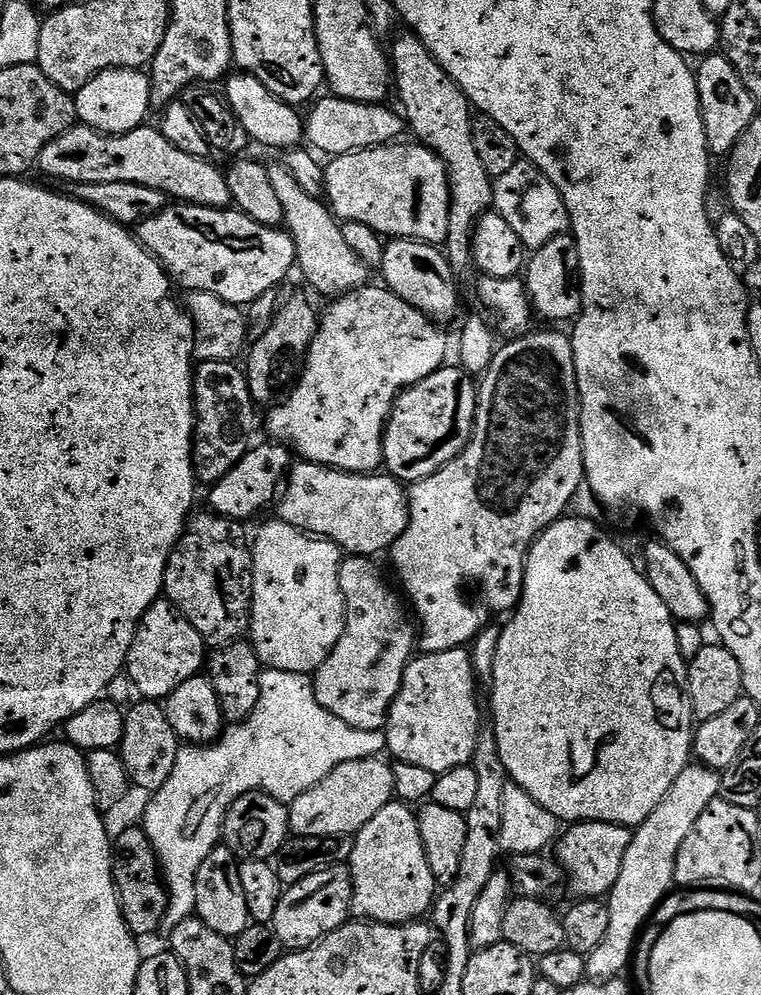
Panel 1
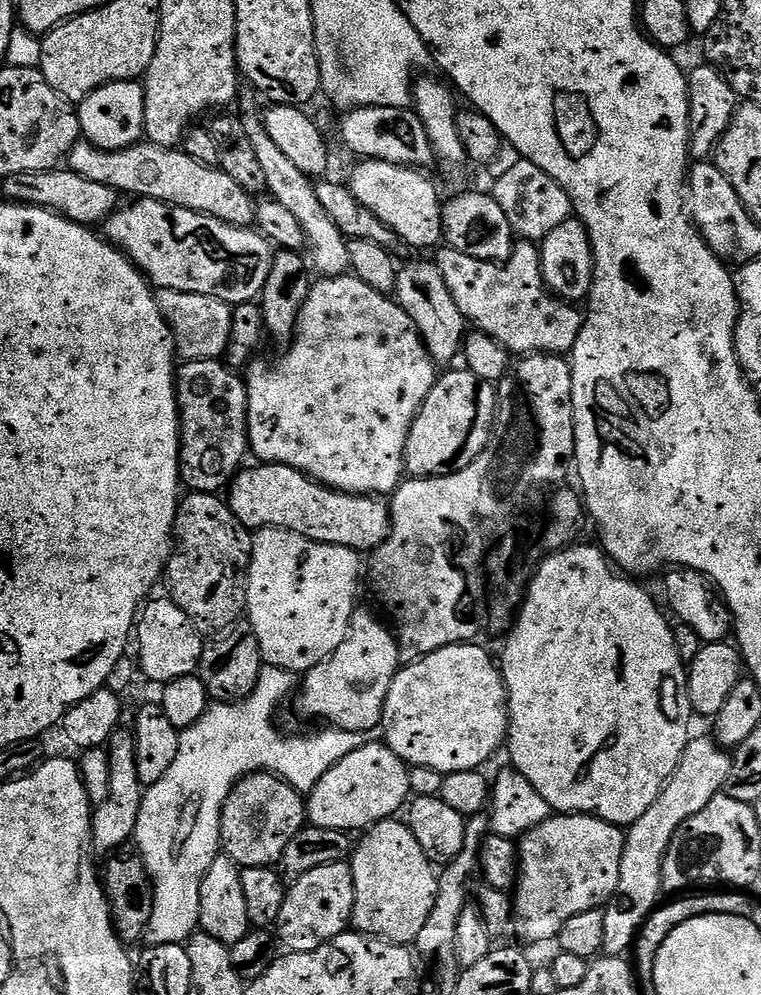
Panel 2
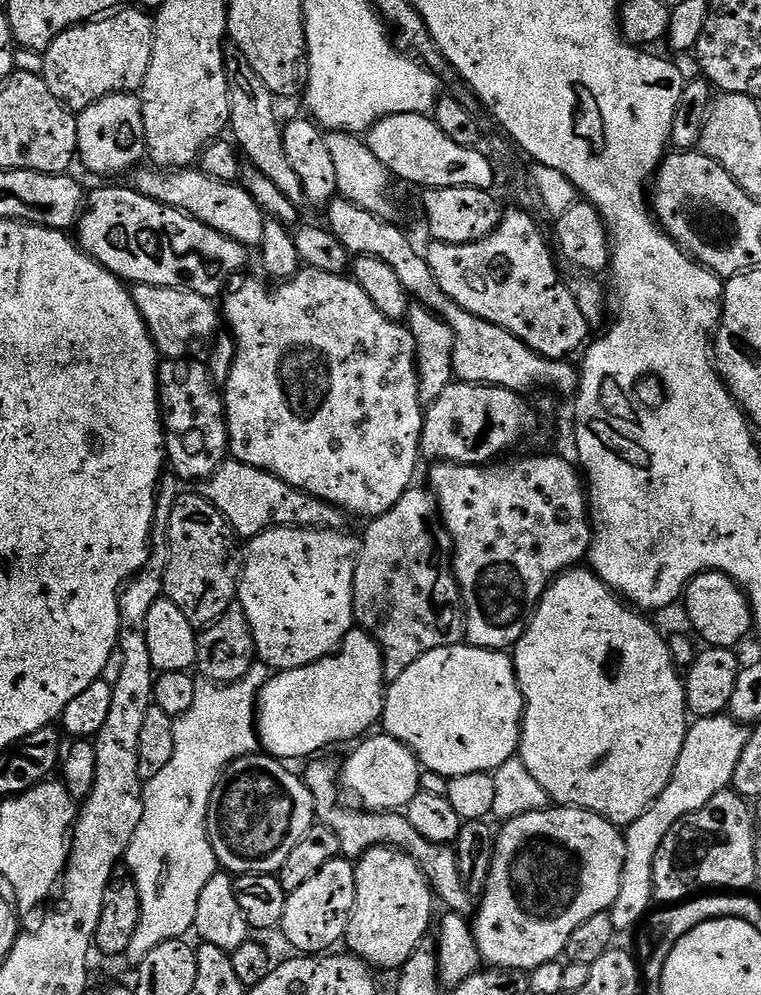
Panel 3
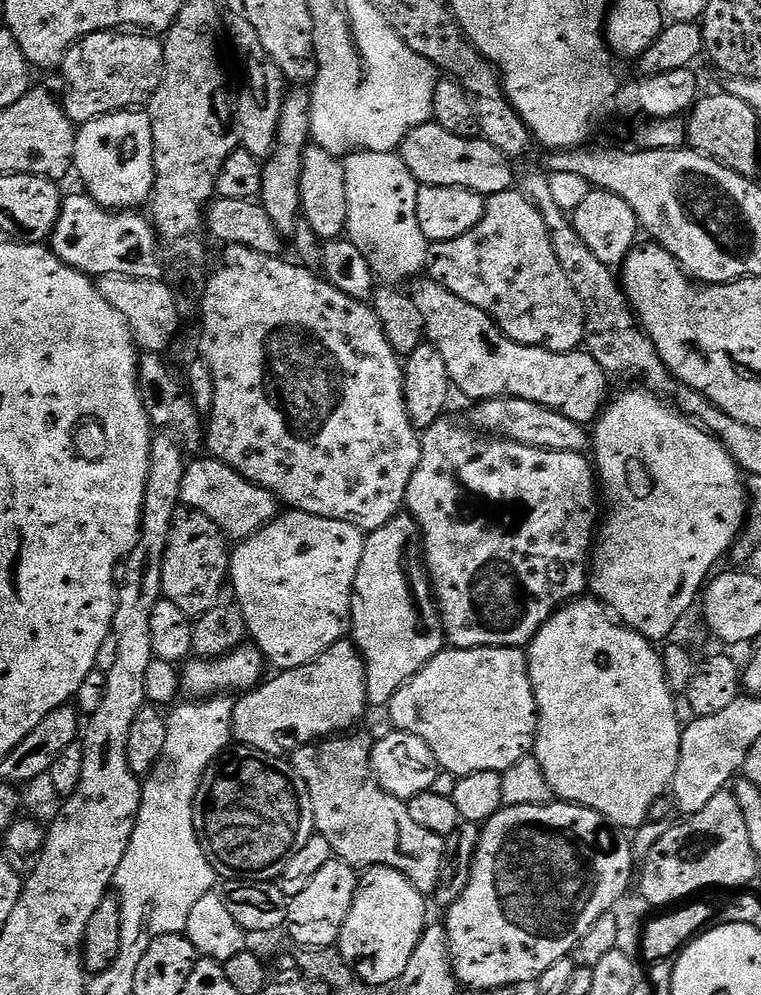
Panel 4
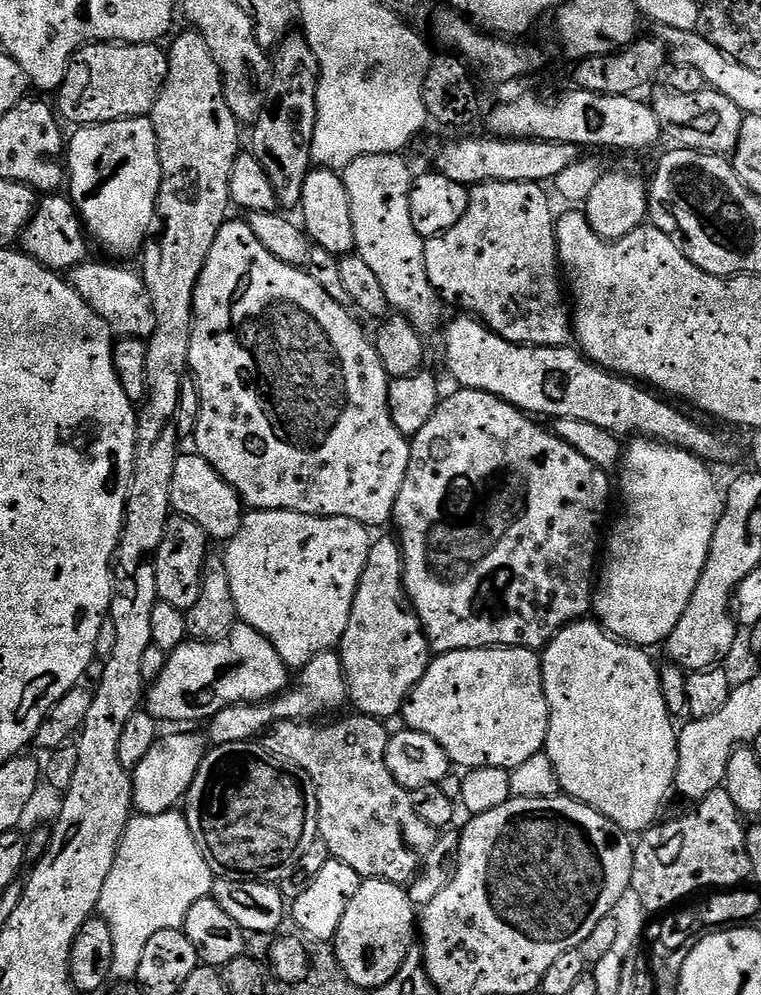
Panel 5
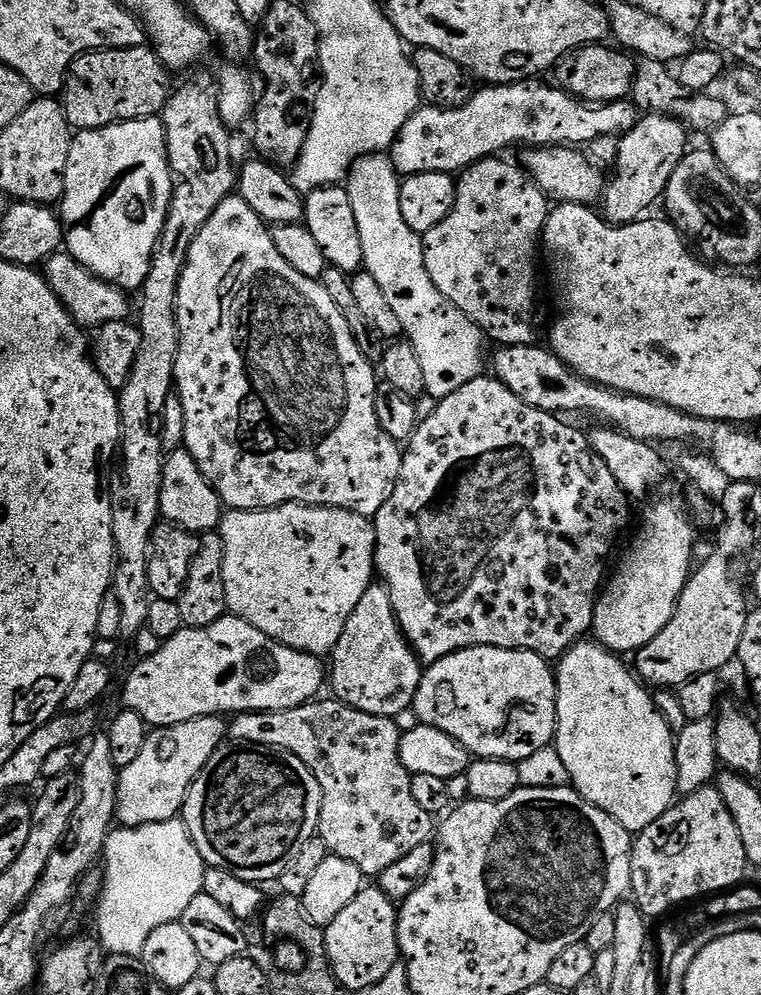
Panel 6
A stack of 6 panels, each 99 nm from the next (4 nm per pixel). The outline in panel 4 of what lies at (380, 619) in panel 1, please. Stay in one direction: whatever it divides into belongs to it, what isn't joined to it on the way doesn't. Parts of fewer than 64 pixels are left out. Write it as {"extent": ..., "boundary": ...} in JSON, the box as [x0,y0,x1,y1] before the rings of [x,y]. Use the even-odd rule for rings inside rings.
{"extent":[232,638,369,757],"boundary":[[[345,638],[330,646],[330,650],[323,652],[311,664],[283,669],[273,680],[265,679],[259,686],[243,693],[235,701],[232,735],[238,738],[241,745],[257,748],[271,756],[283,757],[304,744],[355,729],[352,727],[363,718],[364,711],[369,711],[369,708],[364,659],[351,639]]]}

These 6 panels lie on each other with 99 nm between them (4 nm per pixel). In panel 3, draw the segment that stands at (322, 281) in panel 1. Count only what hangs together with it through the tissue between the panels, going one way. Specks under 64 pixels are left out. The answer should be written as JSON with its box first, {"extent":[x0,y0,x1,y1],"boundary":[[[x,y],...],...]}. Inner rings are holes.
{"extent":[230,78,305,206],"boundary":[[[247,78],[240,85],[230,91],[232,103],[232,119],[230,121],[230,136],[237,149],[242,153],[247,163],[254,165],[290,202],[297,206],[305,203],[304,191],[302,190],[302,178],[298,178],[294,166],[290,166],[290,158],[286,158],[286,146],[284,145],[284,133],[282,120],[276,117],[276,104],[271,90],[261,80]],[[276,103],[276,104],[275,104]],[[232,132],[232,133],[231,133]]]}

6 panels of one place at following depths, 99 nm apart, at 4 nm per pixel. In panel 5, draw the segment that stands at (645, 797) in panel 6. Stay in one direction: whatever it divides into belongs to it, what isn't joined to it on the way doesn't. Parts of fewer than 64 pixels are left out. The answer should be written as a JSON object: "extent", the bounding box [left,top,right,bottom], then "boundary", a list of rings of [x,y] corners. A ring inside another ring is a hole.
{"extent":[542,618,678,834],"boundary":[[[585,618],[575,620],[573,624],[565,624],[564,629],[542,649],[542,678],[544,679],[544,689],[546,690],[546,702],[548,703],[548,737],[544,743],[544,751],[548,753],[550,762],[554,762],[554,770],[558,774],[558,782],[563,795],[571,800],[582,802],[598,814],[610,818],[624,832],[629,834],[643,834],[657,823],[656,815],[660,812],[660,807],[668,800],[668,795],[673,795],[676,782],[676,767],[678,766],[678,728],[674,723],[674,717],[666,708],[666,701],[663,698],[662,686],[660,685],[660,669],[657,662],[651,660],[649,653],[645,649],[638,648],[634,644],[626,644],[622,640],[610,635],[603,626],[595,619]]]}

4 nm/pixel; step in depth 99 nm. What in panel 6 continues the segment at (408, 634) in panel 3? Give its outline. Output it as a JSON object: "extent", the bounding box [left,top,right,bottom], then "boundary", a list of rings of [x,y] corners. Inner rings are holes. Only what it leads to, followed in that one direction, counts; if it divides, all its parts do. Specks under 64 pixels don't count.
{"extent":[330,582,422,718],"boundary":[[[373,582],[354,606],[338,646],[330,653],[331,695],[354,710],[362,710],[362,714],[400,718],[416,703],[421,675],[422,665],[404,637],[388,589]]]}

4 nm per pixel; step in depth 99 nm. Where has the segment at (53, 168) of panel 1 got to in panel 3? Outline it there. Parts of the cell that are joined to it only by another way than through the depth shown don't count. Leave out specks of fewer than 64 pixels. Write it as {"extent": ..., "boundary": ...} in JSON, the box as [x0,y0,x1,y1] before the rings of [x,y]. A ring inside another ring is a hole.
{"extent":[130,166,266,250],"boundary":[[[140,166],[131,173],[130,184],[146,198],[159,204],[165,204],[193,216],[198,222],[210,226],[226,238],[238,242],[249,250],[259,249],[262,242],[262,230],[266,213],[246,194],[239,183],[227,184],[210,178],[199,170],[168,170],[164,171],[155,166]]]}

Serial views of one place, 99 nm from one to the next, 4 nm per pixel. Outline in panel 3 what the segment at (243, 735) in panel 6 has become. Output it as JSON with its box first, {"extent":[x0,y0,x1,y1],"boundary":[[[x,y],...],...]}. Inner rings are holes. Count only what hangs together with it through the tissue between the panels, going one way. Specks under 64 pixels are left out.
{"extent":[302,758,478,917],"boundary":[[[312,758],[303,765],[303,768],[305,768],[304,772],[302,771],[302,779],[305,786],[310,790],[312,801],[316,803],[317,817],[323,823],[328,824],[330,830],[334,830],[334,834],[338,834],[341,853],[348,858],[359,858],[365,852],[369,852],[371,848],[383,848],[385,846],[405,852],[407,856],[414,858],[416,865],[423,870],[435,899],[439,903],[441,900],[447,911],[471,917],[478,904],[462,882],[456,861],[455,847],[447,844],[435,844],[426,838],[422,838],[422,834],[418,834],[418,830],[414,830],[414,826],[410,826],[407,815],[401,814],[399,811],[373,812],[361,810],[359,807],[356,807],[357,809],[339,808],[336,805],[338,764],[335,764],[332,760],[320,759],[324,758]]]}

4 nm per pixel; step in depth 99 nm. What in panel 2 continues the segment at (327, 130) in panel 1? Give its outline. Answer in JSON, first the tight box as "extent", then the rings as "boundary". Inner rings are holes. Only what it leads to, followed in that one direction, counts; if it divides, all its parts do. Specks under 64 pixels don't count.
{"extent":[338,106,434,169],"boundary":[[[374,106],[373,108],[354,108],[343,113],[344,121],[339,121],[338,132],[344,144],[356,155],[365,160],[381,160],[391,164],[401,164],[407,168],[427,169],[434,157],[430,138],[411,107],[391,108]]]}

